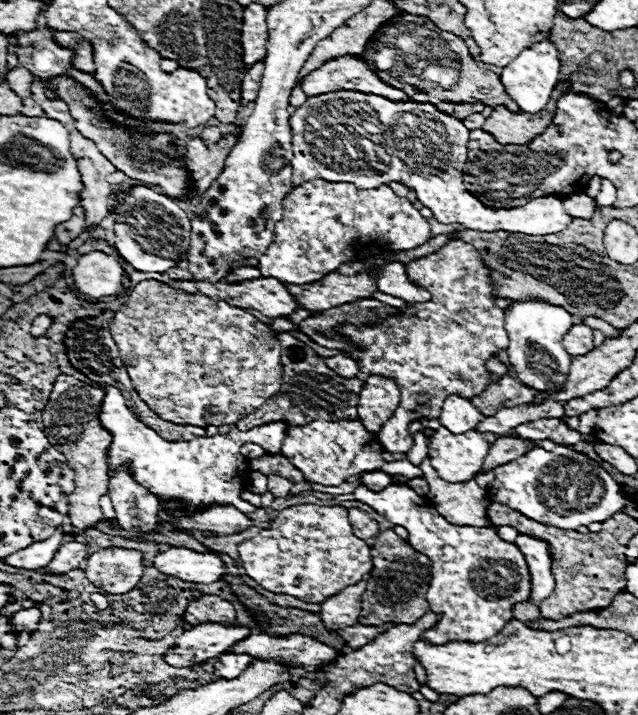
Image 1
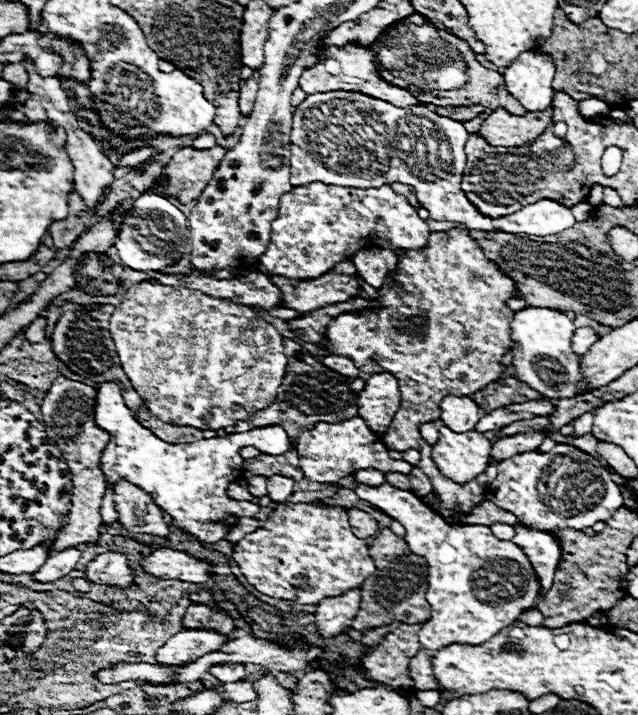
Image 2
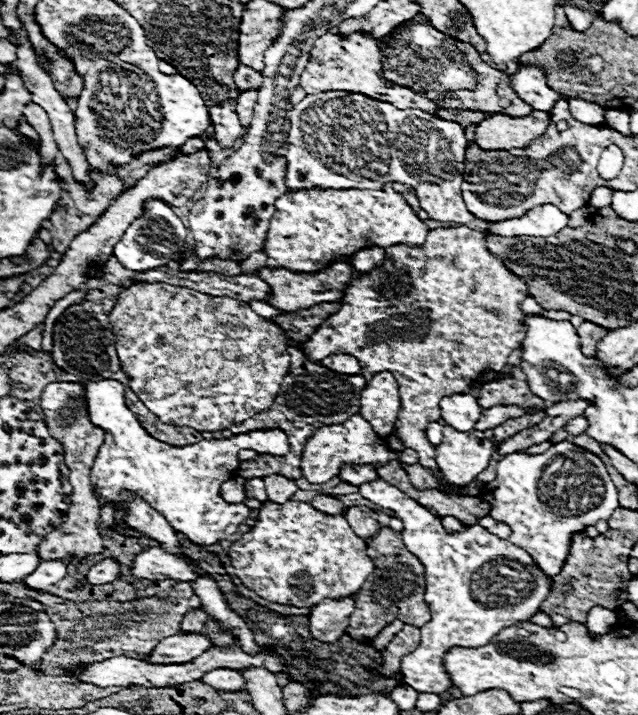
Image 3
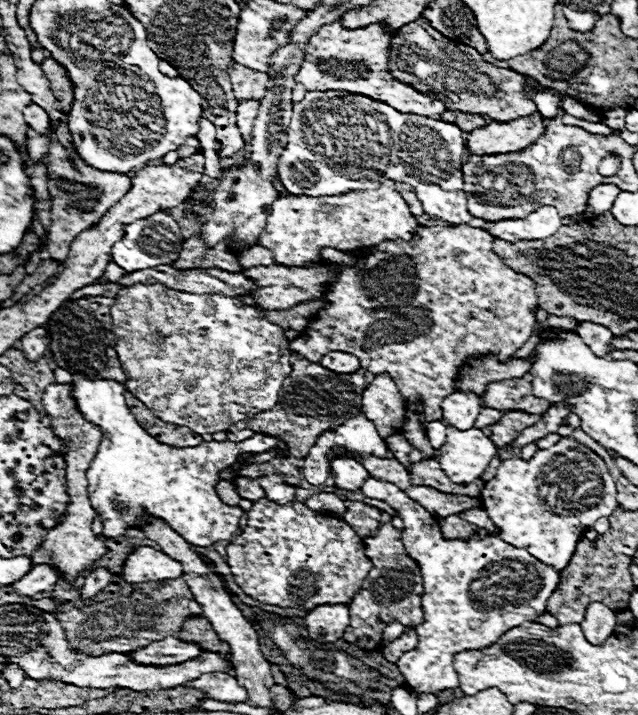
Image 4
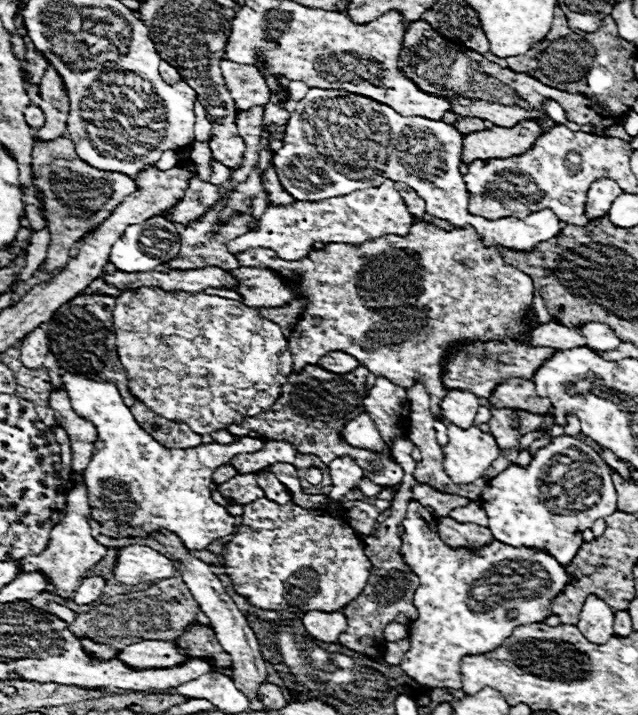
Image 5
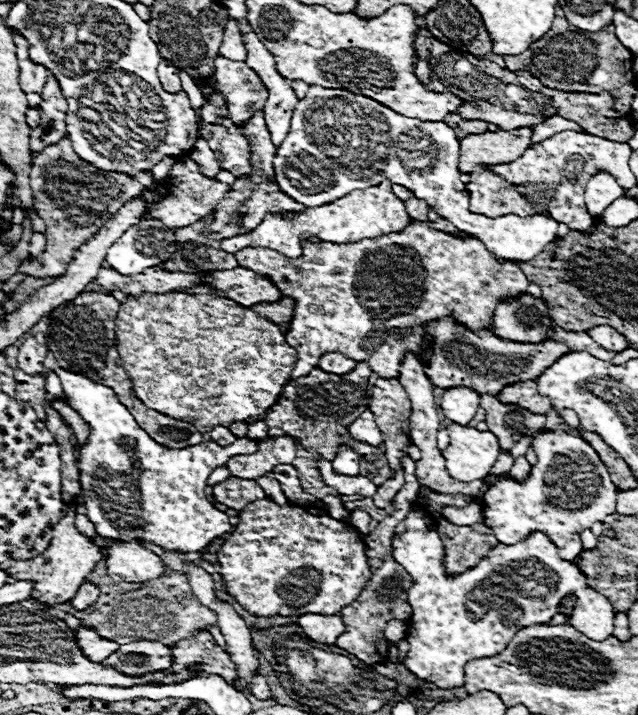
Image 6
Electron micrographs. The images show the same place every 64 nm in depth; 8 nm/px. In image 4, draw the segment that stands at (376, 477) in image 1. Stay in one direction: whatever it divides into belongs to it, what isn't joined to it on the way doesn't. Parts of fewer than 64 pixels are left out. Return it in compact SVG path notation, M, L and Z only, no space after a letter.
M338 458L334 462L334 478L336 478L336 486L344 488L344 490L358 490L362 486L364 480L370 478L368 470L364 470L364 466L352 458Z

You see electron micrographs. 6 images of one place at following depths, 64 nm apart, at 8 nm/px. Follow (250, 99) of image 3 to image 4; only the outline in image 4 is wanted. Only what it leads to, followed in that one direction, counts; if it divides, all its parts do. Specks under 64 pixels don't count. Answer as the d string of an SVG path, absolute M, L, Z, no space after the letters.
M244 100L238 104L238 128L244 136L246 142L246 154L250 152L250 134L252 134L252 124L258 114L258 100Z

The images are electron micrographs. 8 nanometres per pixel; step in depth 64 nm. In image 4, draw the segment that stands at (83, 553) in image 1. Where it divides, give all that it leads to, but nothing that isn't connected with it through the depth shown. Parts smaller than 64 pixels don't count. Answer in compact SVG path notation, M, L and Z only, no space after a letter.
M34 566L24 578L16 580L12 588L20 596L34 596L38 592L46 592L52 584L56 584L60 578L60 572L54 566Z

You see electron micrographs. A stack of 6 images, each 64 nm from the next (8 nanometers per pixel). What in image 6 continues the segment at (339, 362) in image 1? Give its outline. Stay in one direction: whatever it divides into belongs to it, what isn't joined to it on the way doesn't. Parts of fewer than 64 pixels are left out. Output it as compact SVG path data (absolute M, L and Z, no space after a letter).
M332 352L324 354L318 362L318 368L322 368L324 372L330 372L330 374L338 374L338 376L354 370L354 366L356 366L356 360L344 358L344 354L332 354Z

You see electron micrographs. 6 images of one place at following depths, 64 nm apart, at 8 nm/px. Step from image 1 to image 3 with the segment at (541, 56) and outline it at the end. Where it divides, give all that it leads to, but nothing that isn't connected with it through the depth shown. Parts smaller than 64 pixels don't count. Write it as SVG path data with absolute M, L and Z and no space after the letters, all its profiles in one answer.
M520 66L514 74L510 74L510 82L512 88L516 88L516 94L540 112L552 112L556 100L560 98L560 94L548 86L544 70L538 66Z

